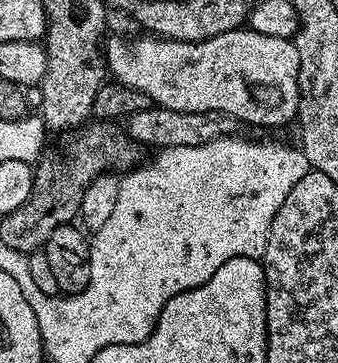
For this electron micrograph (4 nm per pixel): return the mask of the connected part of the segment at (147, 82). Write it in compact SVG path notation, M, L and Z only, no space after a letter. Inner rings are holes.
M240 27L233 31L225 31L221 35L213 35L213 39L204 41L168 41L166 37L158 35L139 35L136 41L126 41L123 37L108 36L105 41L105 64L108 74L118 84L128 85L145 95L149 95L152 106L168 109L169 111L217 111L230 117L236 122L247 125L283 125L286 121L294 122L299 112L299 56L294 40L289 37L278 37L277 35L261 35L249 27Z

